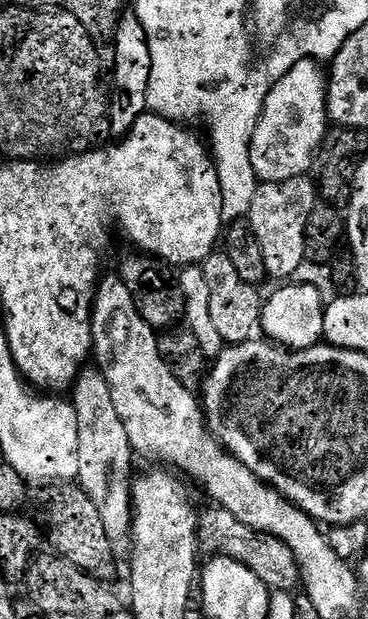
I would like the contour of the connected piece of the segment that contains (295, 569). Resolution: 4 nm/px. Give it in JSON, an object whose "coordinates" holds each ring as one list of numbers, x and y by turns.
{"coordinates":[[210,507,210,512,202,511,197,522,197,543,202,553,226,556,251,570,270,590,292,593,294,587,302,583,301,567,290,546,271,534,256,532,239,522,234,514,223,507]]}

